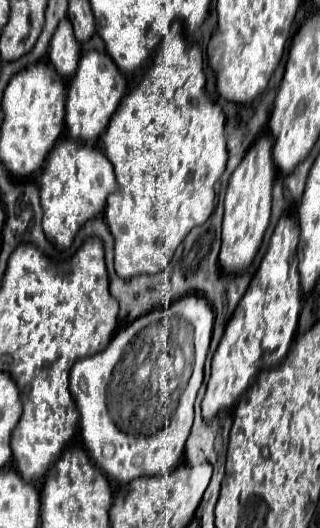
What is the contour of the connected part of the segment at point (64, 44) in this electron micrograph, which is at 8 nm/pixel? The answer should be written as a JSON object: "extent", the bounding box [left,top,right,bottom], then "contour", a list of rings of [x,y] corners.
{"extent":[49,19,79,81],"contour":[[[63,19],[57,25],[57,29],[51,37],[49,63],[61,75],[63,81],[69,81],[75,75],[75,69],[79,63],[79,43],[75,41],[71,21],[67,21],[67,19]]]}

